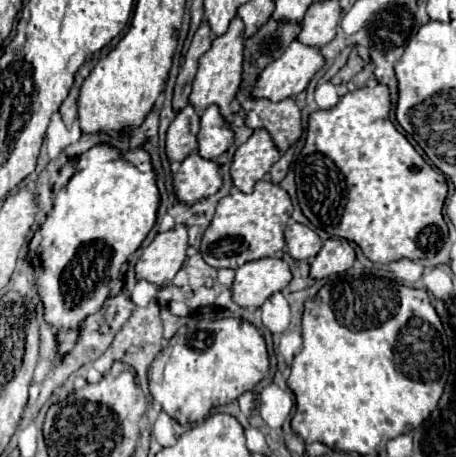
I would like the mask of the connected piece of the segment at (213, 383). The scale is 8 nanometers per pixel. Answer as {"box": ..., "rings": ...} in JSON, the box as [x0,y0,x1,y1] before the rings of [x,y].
{"box":[148,320,268,426],"rings":[[[198,320],[182,326],[148,370],[152,398],[182,426],[202,422],[212,408],[238,400],[268,374],[268,352],[262,334],[246,320]]]}

